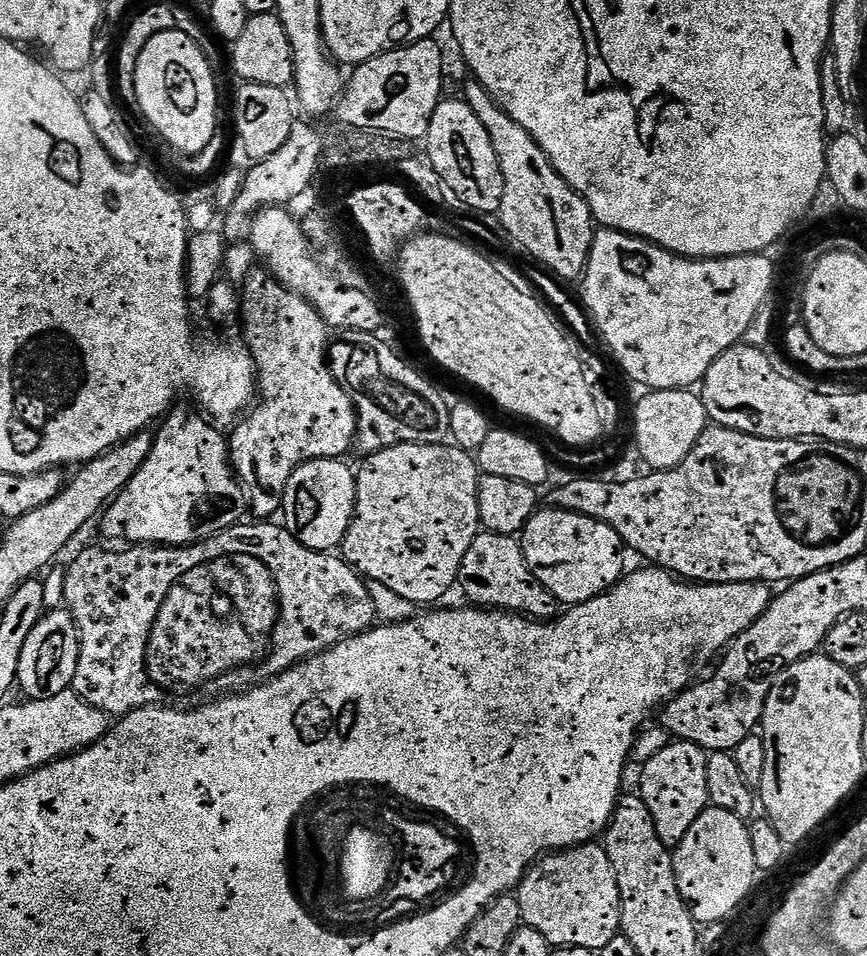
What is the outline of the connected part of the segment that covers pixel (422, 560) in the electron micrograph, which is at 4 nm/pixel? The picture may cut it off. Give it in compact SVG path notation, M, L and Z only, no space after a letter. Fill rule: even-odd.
M451 443L442 444L399 444L390 446L381 452L373 452L367 457L368 460L361 466L360 472L355 473L356 477L356 514L354 523L347 536L344 537L342 545L343 559L352 565L361 577L367 578L374 583L382 583L400 594L402 598L409 599L417 606L432 604L435 600L440 600L453 587L457 587L460 579L460 561L470 550L474 537L478 532L480 524L480 503L478 502L478 490L480 489L481 471L477 461L463 448L457 448Z

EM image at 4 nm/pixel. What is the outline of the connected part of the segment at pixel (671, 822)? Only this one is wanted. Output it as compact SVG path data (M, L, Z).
M673 742L642 764L644 773L640 776L638 792L654 818L658 834L669 846L679 845L690 826L694 826L696 819L709 807L708 757L709 753L697 744Z

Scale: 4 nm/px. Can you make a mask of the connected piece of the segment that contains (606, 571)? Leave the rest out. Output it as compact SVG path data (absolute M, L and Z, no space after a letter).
M541 507L528 520L522 533L524 557L536 580L561 605L584 604L616 587L625 575L626 545L609 524L582 514Z

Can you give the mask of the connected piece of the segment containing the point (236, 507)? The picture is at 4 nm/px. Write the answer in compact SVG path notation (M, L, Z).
M176 406L169 411L168 415L159 425L159 428L161 427L160 433L158 431L155 433L152 441L152 450L146 458L146 462L138 470L138 474L134 474L132 481L120 491L119 496L108 505L106 511L103 513L104 532L110 539L128 540L124 542L132 546L187 546L190 544L200 544L204 540L211 540L219 536L220 533L225 532L228 528L236 527L237 524L241 523L247 517L244 515L249 515L250 496L239 475L233 469L229 441L214 425L208 423L212 423L209 417L196 406L193 406L193 408L179 408L179 406Z

